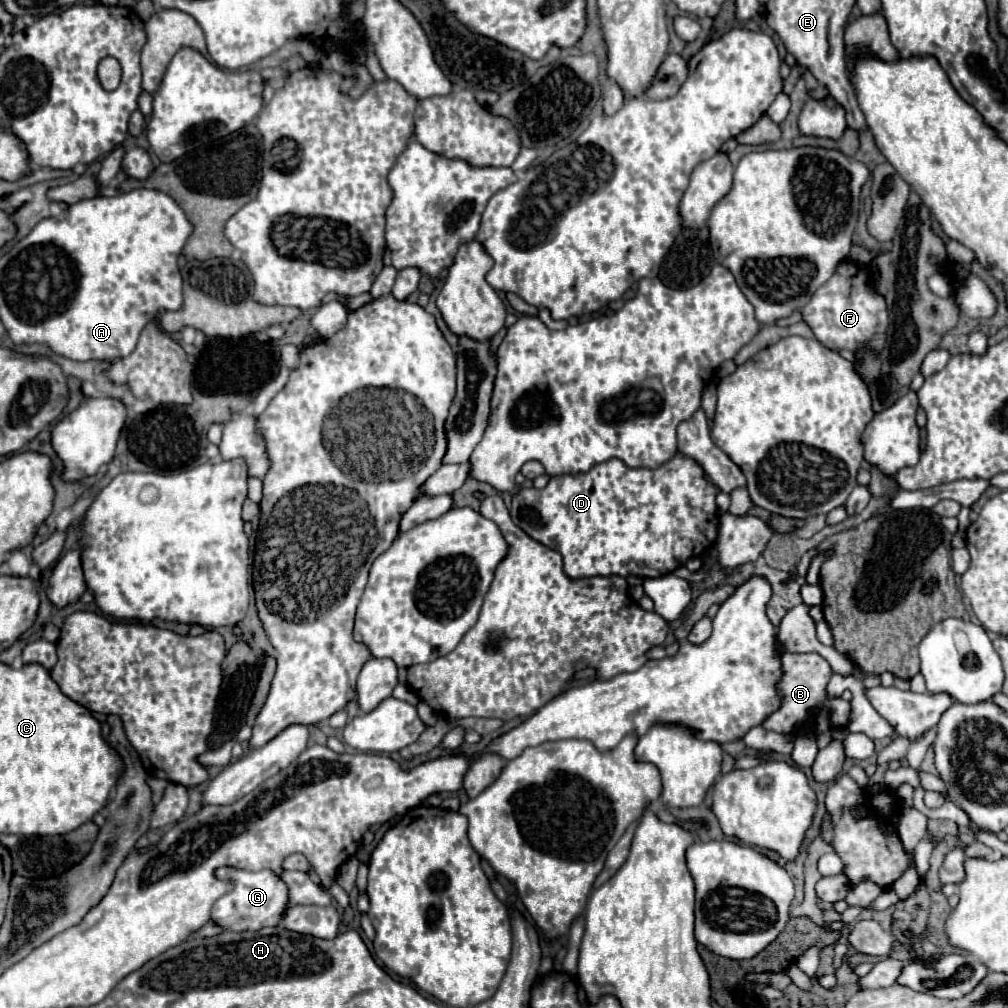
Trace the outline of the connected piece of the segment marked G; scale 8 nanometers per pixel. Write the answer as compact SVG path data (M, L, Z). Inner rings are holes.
M220 868L216 876L234 880L234 890L222 896L212 908L212 920L216 924L226 926L228 930L260 930L260 926L276 926L280 922L280 916L286 910L288 888L276 874L272 874L272 870L246 872L236 868Z

